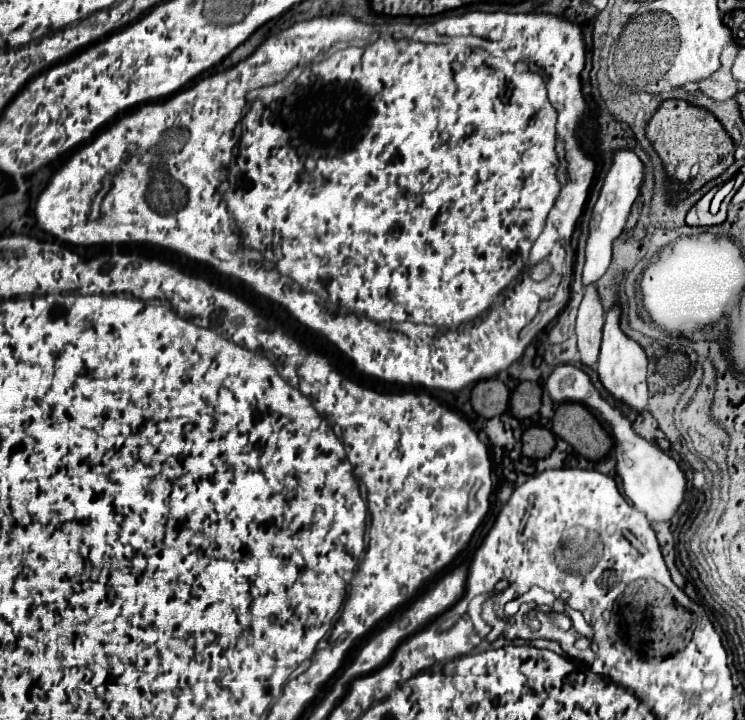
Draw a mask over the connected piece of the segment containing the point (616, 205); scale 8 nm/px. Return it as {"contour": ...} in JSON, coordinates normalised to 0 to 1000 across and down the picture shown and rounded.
{"contour":[[[827,208],[824,211],[824,225],[821,225],[821,231],[811,247],[811,256],[805,261],[805,275],[797,286],[797,297],[803,297],[808,306],[805,306],[803,317],[792,314],[792,322],[789,322],[787,367],[784,367],[784,381],[781,381],[784,397],[797,394],[800,389],[805,389],[811,383],[811,378],[819,367],[819,358],[821,358],[821,336],[838,319],[843,294],[846,294],[846,289],[856,272],[856,264],[862,256],[862,236],[864,236],[864,228],[856,222],[856,217],[851,211],[843,211],[843,208]]]}

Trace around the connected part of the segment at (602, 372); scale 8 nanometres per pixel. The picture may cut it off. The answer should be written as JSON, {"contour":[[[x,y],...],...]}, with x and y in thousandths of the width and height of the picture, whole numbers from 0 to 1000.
{"contour":[[[821,425],[819,433],[813,436],[813,450],[811,450],[811,469],[808,469],[808,486],[805,486],[805,497],[803,497],[803,525],[808,531],[808,536],[813,539],[813,544],[840,561],[848,572],[864,572],[867,561],[870,561],[870,539],[867,539],[867,492],[862,486],[862,481],[851,472],[846,472],[830,453],[832,444],[832,428]]]}

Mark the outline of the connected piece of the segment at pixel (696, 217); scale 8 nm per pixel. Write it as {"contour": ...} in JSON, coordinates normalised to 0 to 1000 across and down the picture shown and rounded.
{"contour":[[[956,261],[950,269],[945,269],[923,294],[921,300],[921,311],[923,314],[958,314],[958,311],[969,311],[974,306],[974,286],[969,286],[969,292],[958,300],[953,297],[953,278],[961,269],[961,261]]]}

